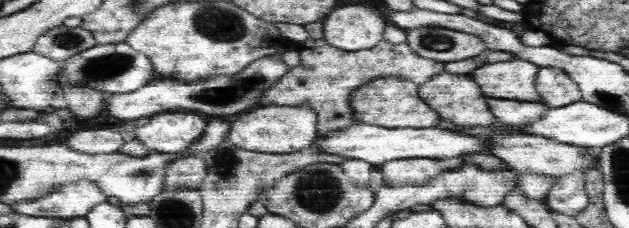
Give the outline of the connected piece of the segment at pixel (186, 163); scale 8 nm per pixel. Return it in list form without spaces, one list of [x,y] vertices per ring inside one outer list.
[[[199,155],[175,159],[175,162],[168,167],[164,190],[199,189],[202,181],[206,179],[206,173],[208,167]]]

